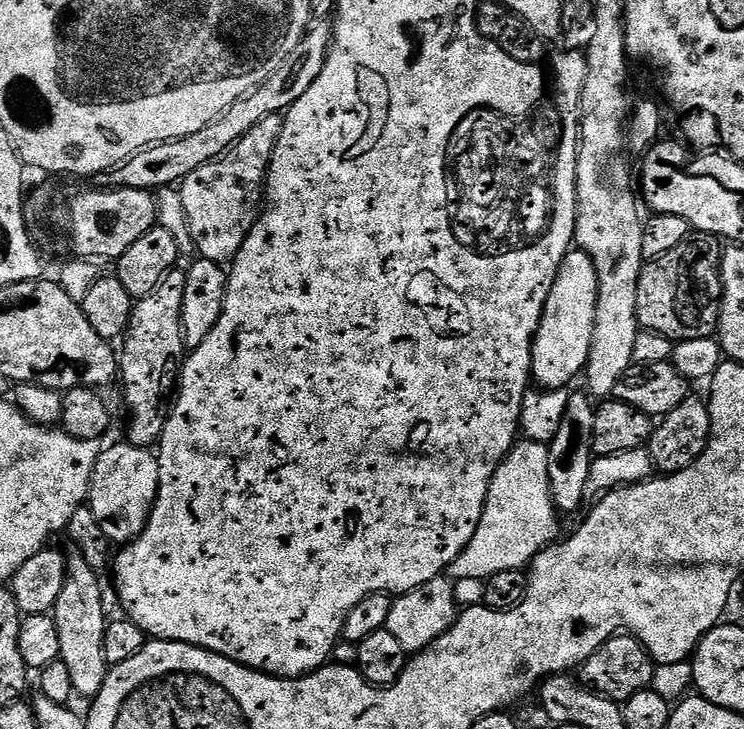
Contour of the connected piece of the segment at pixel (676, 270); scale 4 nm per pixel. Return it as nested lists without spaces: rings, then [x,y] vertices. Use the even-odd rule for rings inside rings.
[[[692,234],[668,253],[647,261],[638,282],[636,318],[641,329],[666,334],[674,342],[712,336],[720,323],[720,299],[724,296],[724,284],[720,281],[721,259],[722,244],[717,237]]]

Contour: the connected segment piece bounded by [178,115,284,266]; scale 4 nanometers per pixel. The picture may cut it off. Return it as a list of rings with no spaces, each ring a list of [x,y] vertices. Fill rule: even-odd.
[[[283,115],[262,118],[250,134],[242,137],[220,159],[198,166],[194,174],[180,181],[178,191],[182,210],[186,210],[186,222],[190,222],[190,238],[194,238],[194,246],[203,259],[228,266],[242,250],[246,238],[260,219],[266,200],[268,167],[283,125]]]

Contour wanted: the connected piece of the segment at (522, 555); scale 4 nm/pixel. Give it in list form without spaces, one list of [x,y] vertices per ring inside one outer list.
[[[545,389],[530,390],[524,396],[520,415],[521,433],[542,444],[531,444],[521,439],[512,445],[498,466],[490,482],[482,522],[478,522],[478,530],[474,530],[474,538],[470,538],[466,550],[462,550],[462,554],[458,554],[452,563],[450,576],[453,581],[462,578],[487,581],[489,576],[502,570],[527,569],[532,559],[557,539],[558,509],[552,502],[552,487],[548,481],[548,449],[544,444],[551,443],[558,432],[565,417],[569,395],[567,389]]]

